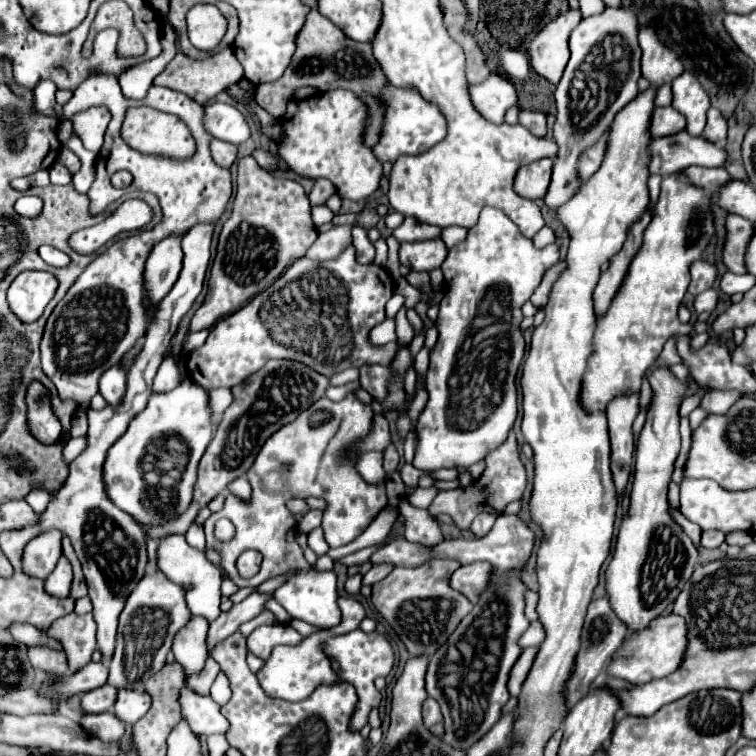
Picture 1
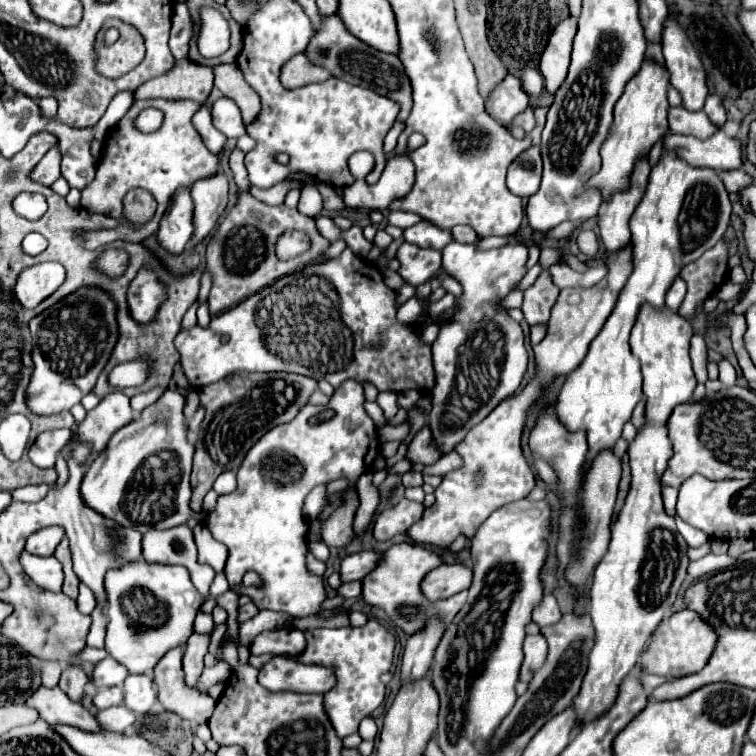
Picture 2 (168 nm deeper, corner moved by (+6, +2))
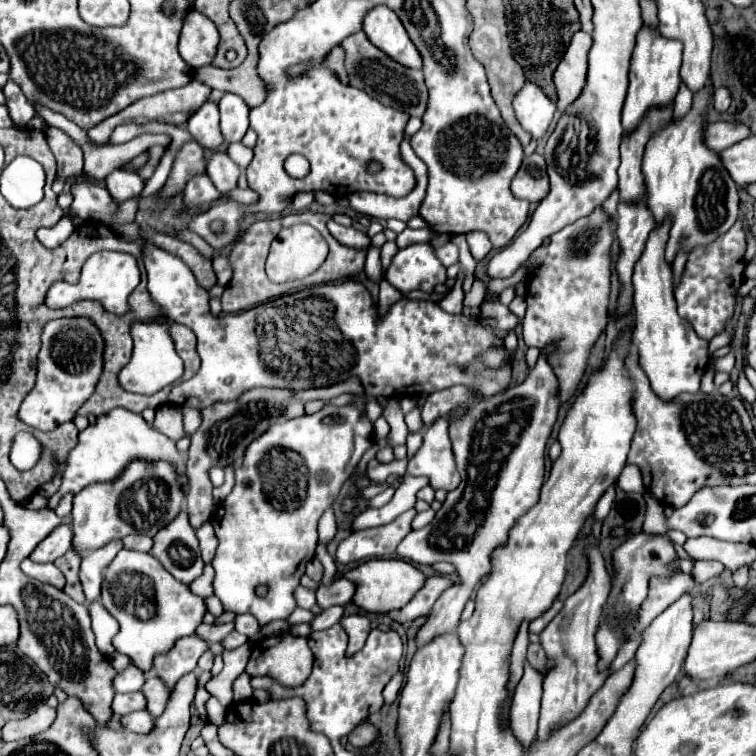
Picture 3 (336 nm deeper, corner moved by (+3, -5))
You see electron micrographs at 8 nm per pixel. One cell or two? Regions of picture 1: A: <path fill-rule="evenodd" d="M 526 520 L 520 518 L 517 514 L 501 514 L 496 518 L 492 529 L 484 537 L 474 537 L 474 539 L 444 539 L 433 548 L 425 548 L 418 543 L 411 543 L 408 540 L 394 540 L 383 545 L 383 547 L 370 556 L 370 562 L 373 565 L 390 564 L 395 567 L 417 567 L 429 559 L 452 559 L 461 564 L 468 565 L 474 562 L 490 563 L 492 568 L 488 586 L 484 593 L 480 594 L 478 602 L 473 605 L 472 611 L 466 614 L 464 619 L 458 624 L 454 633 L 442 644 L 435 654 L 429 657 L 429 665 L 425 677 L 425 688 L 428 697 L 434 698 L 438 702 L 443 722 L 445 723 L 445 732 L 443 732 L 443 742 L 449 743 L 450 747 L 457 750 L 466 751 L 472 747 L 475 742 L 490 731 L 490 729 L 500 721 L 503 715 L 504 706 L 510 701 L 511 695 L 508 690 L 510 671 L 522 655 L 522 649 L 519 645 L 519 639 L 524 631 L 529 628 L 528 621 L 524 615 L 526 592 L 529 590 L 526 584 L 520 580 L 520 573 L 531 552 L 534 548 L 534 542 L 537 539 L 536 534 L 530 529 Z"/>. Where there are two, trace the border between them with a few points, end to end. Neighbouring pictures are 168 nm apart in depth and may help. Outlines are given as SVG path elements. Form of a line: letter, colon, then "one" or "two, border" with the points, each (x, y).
A: one

